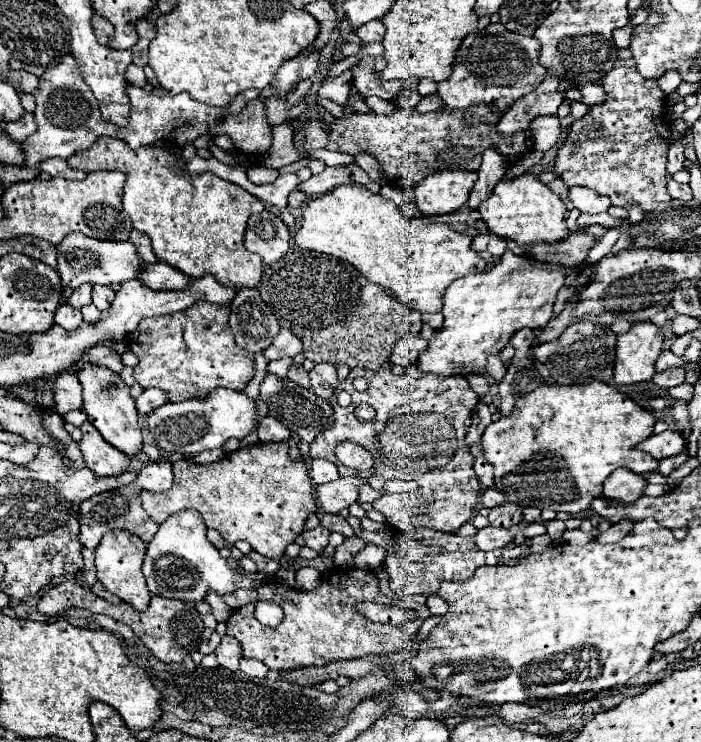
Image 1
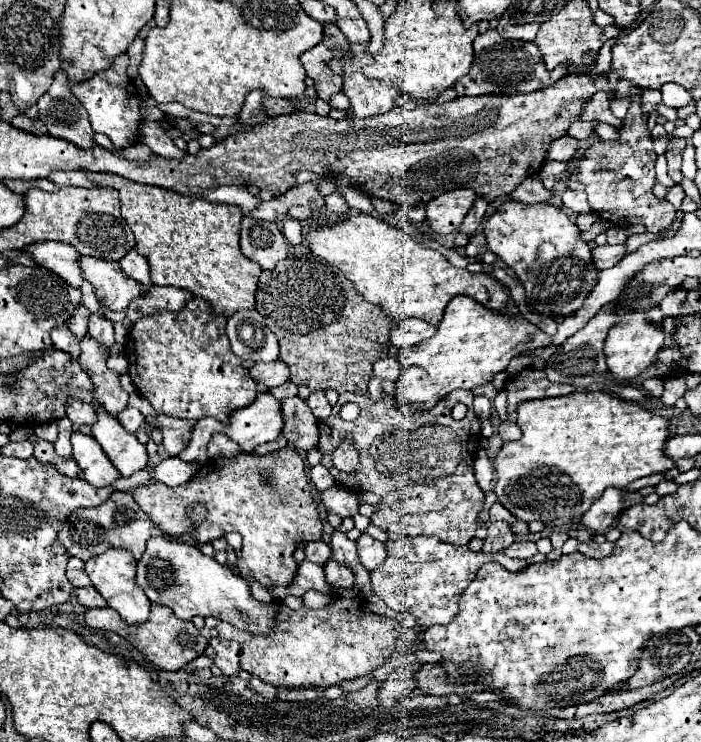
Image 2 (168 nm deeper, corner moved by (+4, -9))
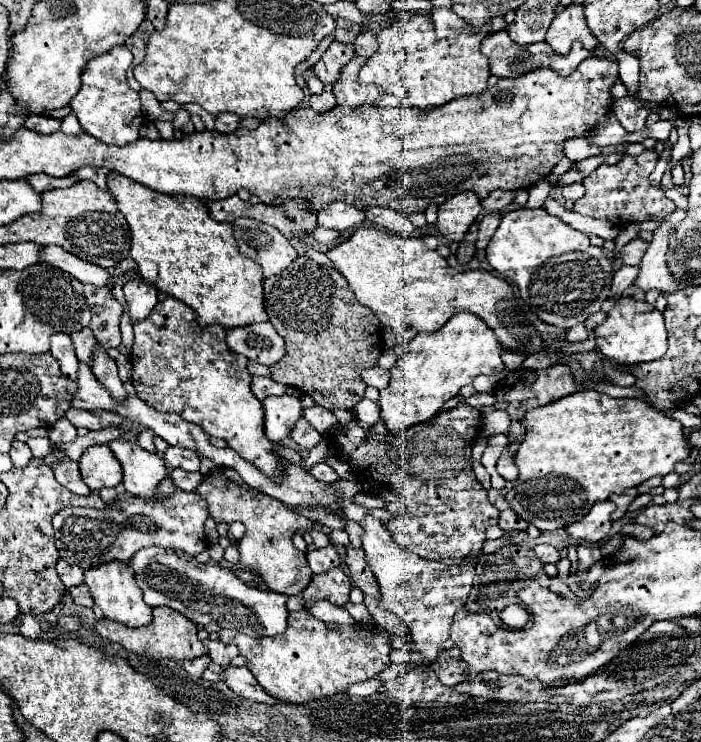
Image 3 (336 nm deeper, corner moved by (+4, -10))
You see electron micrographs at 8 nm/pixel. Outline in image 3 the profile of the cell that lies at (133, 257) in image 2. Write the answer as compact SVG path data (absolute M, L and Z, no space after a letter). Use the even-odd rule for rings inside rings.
M141 278L127 282L127 286L123 286L123 294L127 300L127 312L131 324L145 320L157 304L157 288L151 286L149 282L143 282Z

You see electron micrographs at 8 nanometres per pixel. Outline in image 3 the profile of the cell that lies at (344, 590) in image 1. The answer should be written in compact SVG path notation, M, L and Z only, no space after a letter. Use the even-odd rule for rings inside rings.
M307 610L291 612L289 626L279 636L251 638L237 630L221 630L221 642L235 644L239 654L247 658L245 668L257 678L261 688L287 704L305 704L319 698L329 698L345 692L355 682L365 682L383 672L389 662L389 634L373 634L373 626L341 626L327 630L325 622L311 616Z

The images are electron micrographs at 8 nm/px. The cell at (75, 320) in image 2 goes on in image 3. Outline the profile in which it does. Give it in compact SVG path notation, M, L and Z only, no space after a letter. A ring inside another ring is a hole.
M91 328L81 330L79 334L73 334L73 336L71 336L71 340L73 340L75 354L77 354L79 362L83 362L83 364L91 366L91 362L93 362L93 350L95 350L95 346L97 346L97 340L95 340L95 336L93 336Z

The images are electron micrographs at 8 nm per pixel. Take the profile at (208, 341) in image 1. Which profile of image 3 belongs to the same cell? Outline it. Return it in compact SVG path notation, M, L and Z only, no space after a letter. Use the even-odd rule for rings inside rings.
M167 298L159 302L155 310L135 326L135 342L131 348L131 364L133 364L131 384L135 386L137 396L147 406L159 412L179 414L183 420L201 426L209 436L223 438L227 446L233 448L241 458L251 462L257 470L261 470L271 480L281 482L281 474L285 466L285 460L277 454L281 444L269 442L269 438L265 436L265 428L263 428L265 410L263 410L263 404L255 398L255 394L249 388L251 374L247 372L247 358L229 350L225 336L227 336L227 330L217 324L205 326L205 328L197 326L195 312L187 304L175 298Z

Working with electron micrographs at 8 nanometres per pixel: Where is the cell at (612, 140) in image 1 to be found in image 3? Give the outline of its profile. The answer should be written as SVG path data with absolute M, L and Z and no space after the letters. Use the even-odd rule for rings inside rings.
M645 150L641 156L629 156L613 166L601 164L595 172L591 172L585 182L585 196L573 204L573 212L589 216L589 218L603 218L613 224L629 224L629 222L643 222L643 220L655 220L661 222L665 216L669 216L675 210L675 204L663 194L663 190L649 186L647 176L653 172L657 164L655 152Z

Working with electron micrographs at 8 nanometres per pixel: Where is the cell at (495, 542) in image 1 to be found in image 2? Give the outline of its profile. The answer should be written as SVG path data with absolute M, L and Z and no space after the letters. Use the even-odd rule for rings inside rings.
M515 541L515 543L511 543L511 547L507 547L507 551L503 549L503 553L507 557L527 559L527 557L533 557L537 553L537 545L533 541Z

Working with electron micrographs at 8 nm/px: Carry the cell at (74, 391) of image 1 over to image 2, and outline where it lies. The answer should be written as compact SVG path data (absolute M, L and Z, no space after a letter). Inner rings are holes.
M69 399L67 401L67 417L75 425L91 425L95 423L95 409L89 403L83 403L81 399Z

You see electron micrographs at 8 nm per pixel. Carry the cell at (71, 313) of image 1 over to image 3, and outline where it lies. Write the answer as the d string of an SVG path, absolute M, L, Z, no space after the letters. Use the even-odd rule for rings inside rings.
M53 334L51 336L51 350L49 352L59 362L61 374L65 378L69 378L69 380L75 380L77 378L79 360L75 358L75 352L73 352L73 346L71 346L71 338L67 334Z

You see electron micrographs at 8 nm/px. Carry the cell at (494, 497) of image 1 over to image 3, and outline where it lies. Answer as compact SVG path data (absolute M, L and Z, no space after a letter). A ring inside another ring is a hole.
M507 508L499 516L499 526L507 532L507 530L527 530L529 524L523 518L519 518L511 508Z

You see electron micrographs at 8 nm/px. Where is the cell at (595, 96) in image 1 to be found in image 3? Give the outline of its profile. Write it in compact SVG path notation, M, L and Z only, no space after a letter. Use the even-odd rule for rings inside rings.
M625 96L613 104L613 114L617 116L617 120L627 132L635 132L643 128L649 112L651 112L649 108L641 108L639 102L631 96Z

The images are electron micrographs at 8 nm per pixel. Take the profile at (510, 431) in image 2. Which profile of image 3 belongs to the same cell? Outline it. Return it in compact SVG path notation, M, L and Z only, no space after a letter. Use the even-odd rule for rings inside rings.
M505 448L503 450L503 454L501 454L501 458L499 458L499 462L497 462L497 472L505 478L505 480L509 480L509 482L513 482L513 480L517 480L517 476L519 476L519 470L517 470L517 466L515 466L515 462L509 458L509 448Z

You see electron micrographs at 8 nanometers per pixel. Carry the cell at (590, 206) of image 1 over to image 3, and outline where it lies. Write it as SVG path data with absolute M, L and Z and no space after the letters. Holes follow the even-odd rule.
M575 182L575 184L569 184L569 186L563 186L563 198L565 198L565 200L575 202L575 200L579 200L583 194L585 194L585 188L583 188L581 182Z

